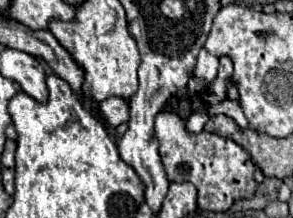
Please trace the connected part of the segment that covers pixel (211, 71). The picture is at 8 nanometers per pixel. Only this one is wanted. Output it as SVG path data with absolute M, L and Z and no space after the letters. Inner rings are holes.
M202 48L200 54L198 54L198 64L194 68L194 76L204 78L206 84L210 84L214 80L216 72L218 72L218 58Z

